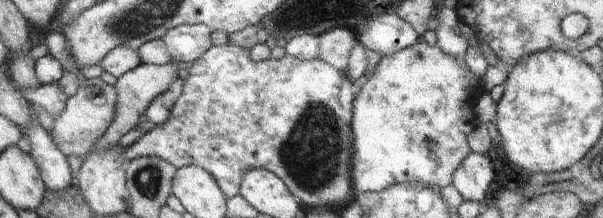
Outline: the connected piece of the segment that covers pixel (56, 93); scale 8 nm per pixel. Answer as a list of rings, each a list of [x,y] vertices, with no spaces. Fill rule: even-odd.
[[[57,82],[40,88],[24,89],[17,87],[17,89],[28,101],[41,106],[53,118],[54,123],[57,123],[61,118],[69,99],[69,96],[61,91]]]

